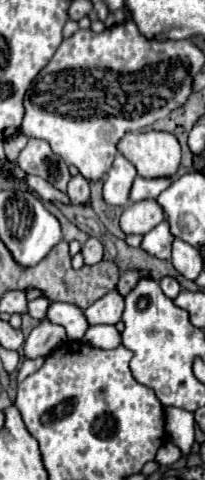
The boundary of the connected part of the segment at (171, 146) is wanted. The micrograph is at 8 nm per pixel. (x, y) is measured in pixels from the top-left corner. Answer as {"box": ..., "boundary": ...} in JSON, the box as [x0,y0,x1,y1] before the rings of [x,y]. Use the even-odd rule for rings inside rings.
{"box":[117,130,181,178],"boundary":[[[149,130],[149,132],[127,132],[117,150],[129,158],[137,174],[143,178],[175,176],[181,160],[181,148],[171,132]]]}

